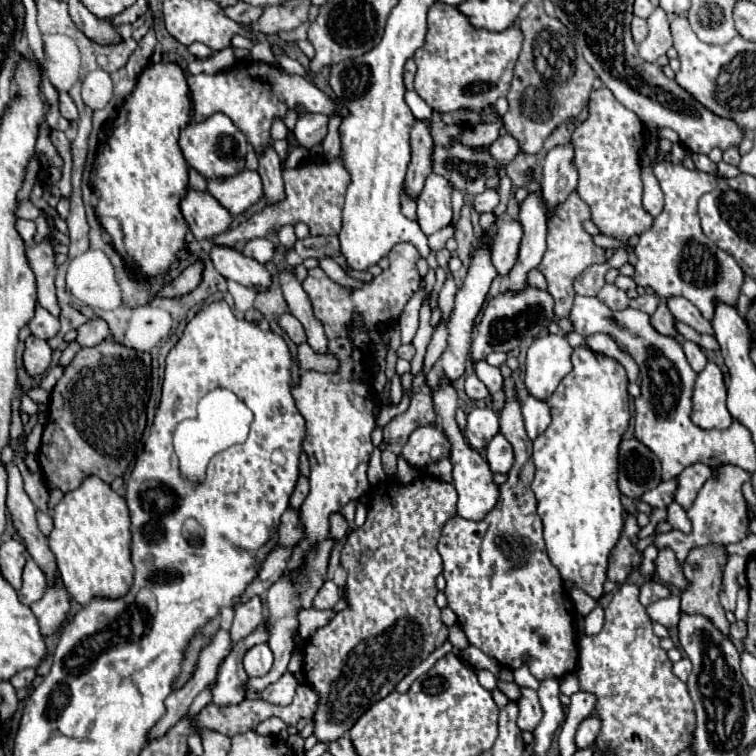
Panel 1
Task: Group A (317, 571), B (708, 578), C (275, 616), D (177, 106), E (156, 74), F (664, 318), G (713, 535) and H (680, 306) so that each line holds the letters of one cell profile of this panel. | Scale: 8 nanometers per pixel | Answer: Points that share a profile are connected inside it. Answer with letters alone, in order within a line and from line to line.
A C
B
D E
F
G
H

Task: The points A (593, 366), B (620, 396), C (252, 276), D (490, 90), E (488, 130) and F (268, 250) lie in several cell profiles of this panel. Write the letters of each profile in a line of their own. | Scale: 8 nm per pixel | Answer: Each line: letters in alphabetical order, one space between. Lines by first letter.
A B
C
D
E
F

